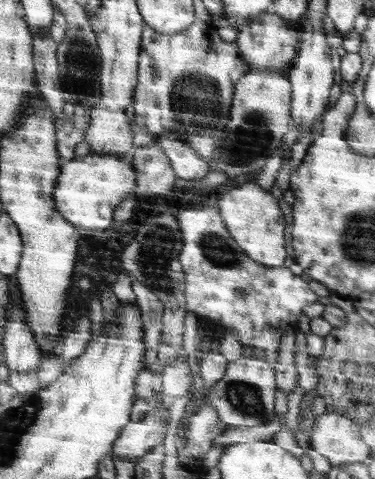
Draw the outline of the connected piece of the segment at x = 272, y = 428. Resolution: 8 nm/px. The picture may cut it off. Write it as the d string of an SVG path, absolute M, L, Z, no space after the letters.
M275 414L272 421L262 427L234 427L229 426L224 432L212 439L212 447L222 447L237 443L250 443L256 440L268 440L282 428L280 418Z

